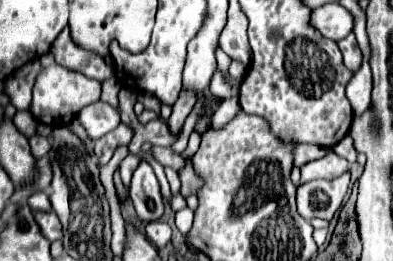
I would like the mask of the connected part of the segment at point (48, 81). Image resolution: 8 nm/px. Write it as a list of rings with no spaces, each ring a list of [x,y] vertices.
[[[46,53],[40,57],[40,73],[36,75],[34,89],[32,89],[32,103],[30,103],[30,113],[38,123],[44,125],[70,125],[78,111],[86,107],[86,103],[94,103],[94,99],[100,99],[100,83],[96,79],[90,79],[78,71],[70,71],[66,67],[60,67],[54,61],[52,53]]]

